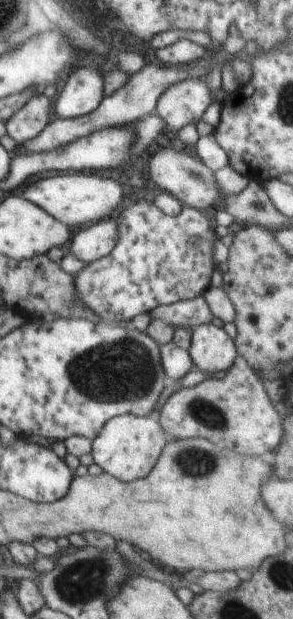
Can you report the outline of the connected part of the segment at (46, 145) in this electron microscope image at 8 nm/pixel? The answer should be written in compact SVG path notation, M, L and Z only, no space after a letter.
M145 64L145 66L135 74L131 75L130 81L121 87L116 93L111 96L105 96L99 103L99 106L92 112L77 118L58 118L51 121L48 125L31 140L23 142L29 154L39 154L59 150L71 144L72 142L83 140L85 137L93 136L93 133L98 133L112 128L123 128L133 126L142 118L156 112L156 106L159 97L171 86L178 82L183 82L191 78L205 79L205 75L214 67L220 67L222 70L223 64L213 65L208 69L201 69L195 65L177 69L176 66L164 66L161 64Z

